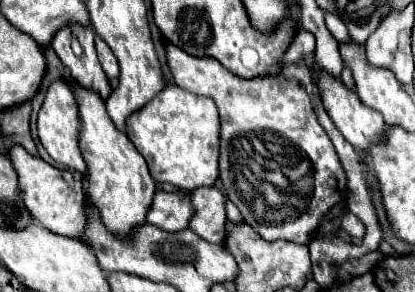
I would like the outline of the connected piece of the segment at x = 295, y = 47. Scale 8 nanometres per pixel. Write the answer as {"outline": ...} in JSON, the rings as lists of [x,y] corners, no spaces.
{"outline":[[[300,30],[296,34],[296,38],[292,40],[292,44],[288,46],[288,50],[284,52],[284,60],[288,60],[290,64],[298,62],[302,58],[302,54],[312,54],[314,46],[316,46],[316,36],[308,30]]]}

